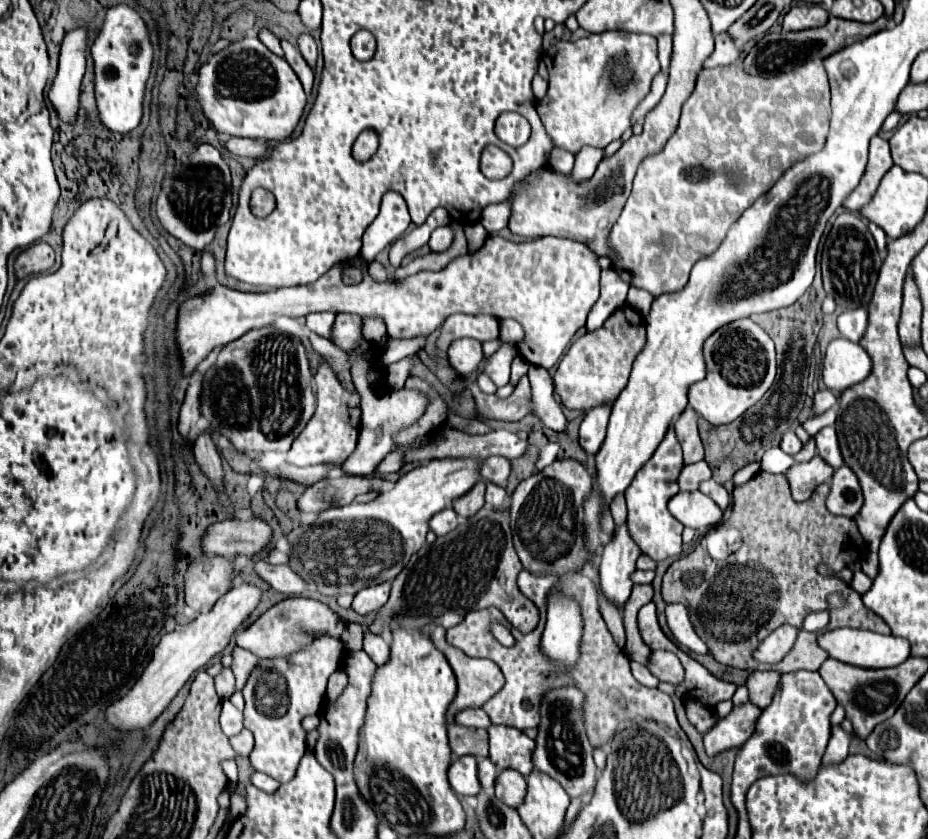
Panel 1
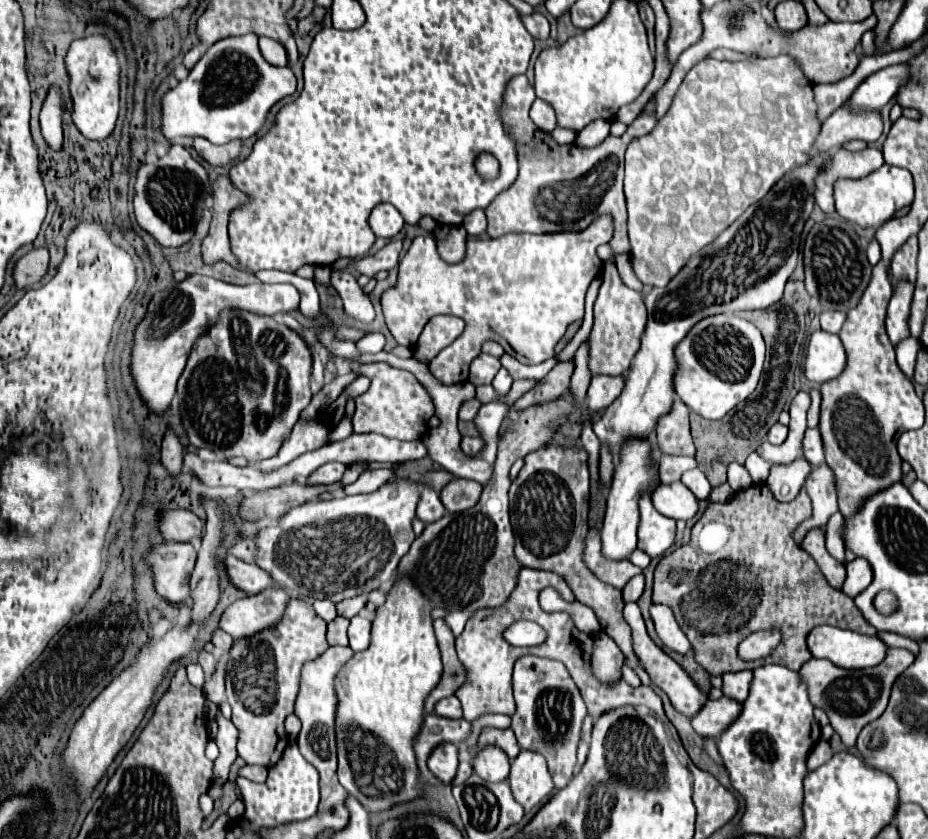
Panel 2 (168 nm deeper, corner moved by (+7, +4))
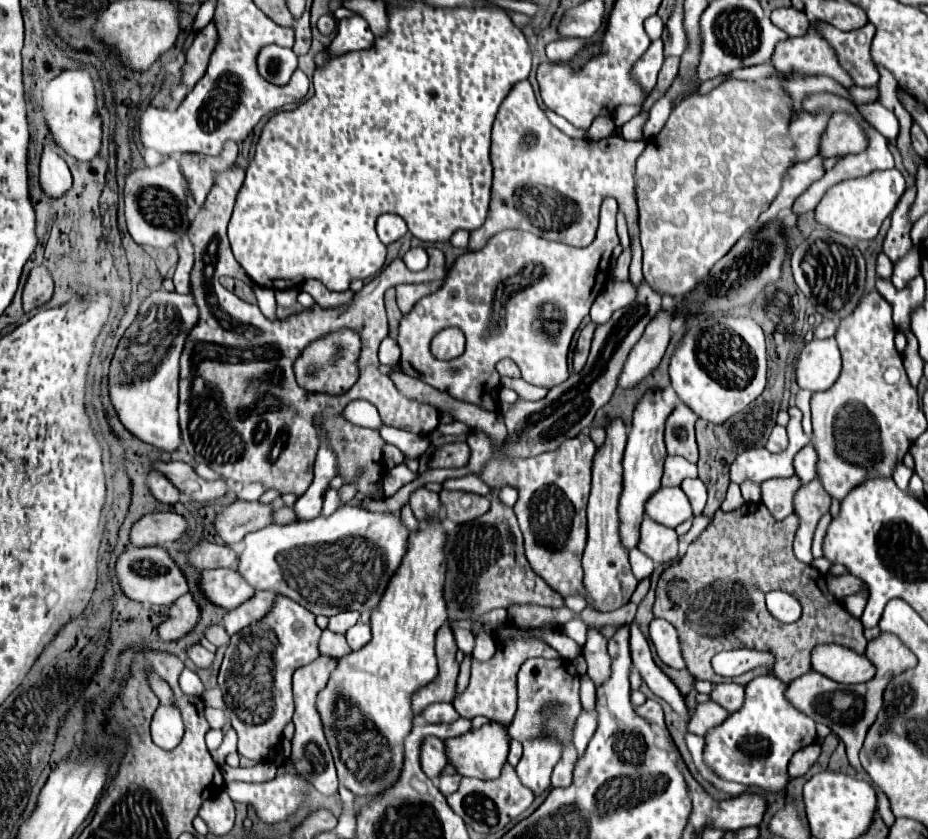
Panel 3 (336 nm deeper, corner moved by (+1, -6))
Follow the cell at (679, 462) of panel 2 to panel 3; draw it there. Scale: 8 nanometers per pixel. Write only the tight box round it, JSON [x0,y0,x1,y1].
[662,456,696,486]

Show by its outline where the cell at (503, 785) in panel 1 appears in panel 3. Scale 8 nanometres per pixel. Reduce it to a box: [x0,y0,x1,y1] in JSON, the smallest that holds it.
[446,722,506,780]

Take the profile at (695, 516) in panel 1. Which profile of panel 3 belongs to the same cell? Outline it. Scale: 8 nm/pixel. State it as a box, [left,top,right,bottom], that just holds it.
[646,488,694,528]

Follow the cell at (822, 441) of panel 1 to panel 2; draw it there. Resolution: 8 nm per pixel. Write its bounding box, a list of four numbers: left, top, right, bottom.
[802,428,824,468]

